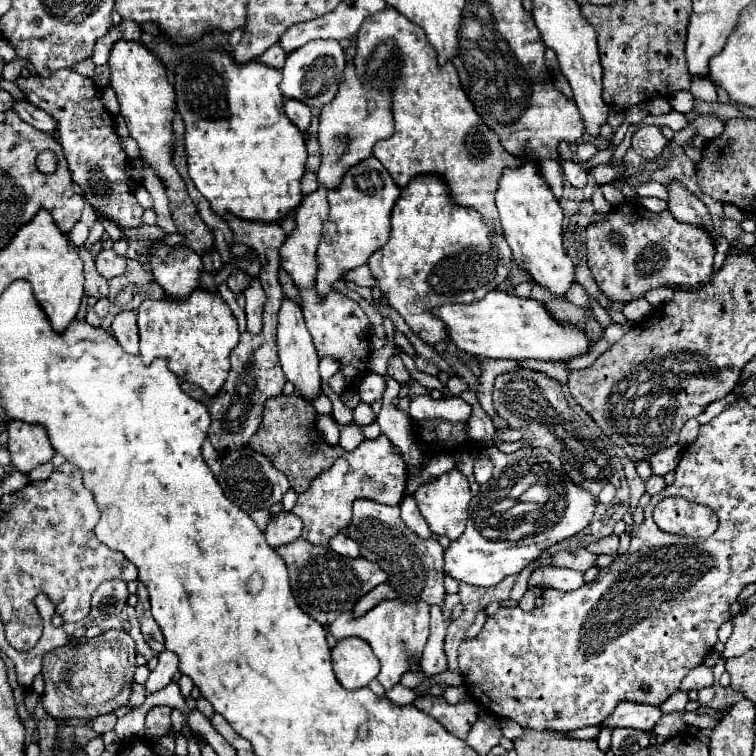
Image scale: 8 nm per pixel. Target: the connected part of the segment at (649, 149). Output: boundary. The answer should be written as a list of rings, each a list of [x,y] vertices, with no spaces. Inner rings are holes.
[[[640,126],[632,136],[632,148],[648,160],[654,160],[666,144],[668,140],[662,136],[658,126]]]

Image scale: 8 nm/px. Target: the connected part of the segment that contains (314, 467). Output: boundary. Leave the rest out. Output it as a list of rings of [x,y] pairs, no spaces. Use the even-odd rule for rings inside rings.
[[[296,392],[296,394],[280,394],[274,398],[268,398],[264,404],[264,416],[262,416],[262,424],[256,430],[256,434],[250,438],[250,448],[254,448],[256,452],[266,454],[272,464],[284,472],[290,480],[290,486],[300,494],[304,492],[312,478],[316,478],[320,472],[328,470],[328,466],[332,466],[332,462],[344,454],[342,446],[328,446],[320,432],[316,430],[316,410]]]

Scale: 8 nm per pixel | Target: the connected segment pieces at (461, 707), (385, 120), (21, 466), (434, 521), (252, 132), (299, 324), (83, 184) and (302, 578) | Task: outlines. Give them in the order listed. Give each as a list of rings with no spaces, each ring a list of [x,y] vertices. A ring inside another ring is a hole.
[[[424,694],[414,700],[414,706],[418,710],[434,716],[450,734],[454,734],[460,740],[466,740],[468,730],[478,720],[478,706],[472,700],[464,700],[464,702],[452,706],[442,696],[434,698],[430,694]]]
[[[346,66],[344,82],[338,88],[338,94],[330,104],[326,104],[320,112],[320,128],[318,142],[322,150],[322,164],[318,170],[318,184],[330,190],[336,190],[344,178],[344,174],[358,162],[372,156],[372,148],[378,140],[390,138],[394,134],[394,120],[390,110],[390,88],[384,84],[382,88],[364,86],[354,66]]]
[[[12,420],[8,424],[8,444],[12,464],[20,472],[30,472],[40,464],[50,462],[54,456],[50,438],[46,428],[40,424],[28,424],[20,420]]]
[[[452,468],[444,474],[440,474],[438,478],[430,480],[428,484],[422,484],[414,494],[414,500],[418,504],[418,510],[420,514],[424,516],[426,524],[430,526],[430,530],[438,536],[448,536],[450,540],[456,540],[464,534],[464,528],[466,528],[466,512],[468,512],[468,502],[472,498],[472,492],[470,492],[470,482],[468,478],[458,470],[458,468]]]
[[[224,48],[194,52],[174,70],[176,112],[186,126],[184,148],[188,156],[188,174],[198,192],[210,202],[210,208],[220,216],[232,212],[244,220],[278,222],[302,200],[300,180],[304,176],[306,142],[302,132],[288,122],[288,116],[282,110],[284,96],[280,94],[278,84],[278,68],[266,66],[260,60],[238,64],[232,52]]]
[[[286,294],[282,298],[282,306],[278,312],[278,358],[280,366],[284,368],[284,376],[302,392],[304,398],[314,398],[316,394],[320,394],[322,380],[318,374],[318,356],[312,344],[312,336],[306,330],[300,306]]]
[[[58,70],[48,78],[18,76],[16,86],[26,94],[26,100],[32,106],[56,118],[56,138],[64,150],[70,176],[94,212],[120,228],[142,226],[144,208],[128,190],[128,156],[120,146],[114,118],[104,108],[102,88],[92,78],[74,70]]]
[[[298,538],[288,546],[280,546],[276,552],[288,566],[290,586],[298,606],[322,626],[330,626],[330,622],[336,620],[338,612],[352,610],[354,604],[374,586],[388,582],[388,574],[380,566],[376,566],[376,562],[370,562],[366,558],[344,558],[330,548],[312,546],[304,538]]]

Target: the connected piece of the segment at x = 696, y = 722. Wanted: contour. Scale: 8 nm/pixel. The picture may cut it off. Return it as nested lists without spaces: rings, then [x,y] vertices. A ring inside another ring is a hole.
[[[689,711],[684,714],[684,723],[688,727],[695,726],[700,729],[714,729],[718,725],[718,722],[719,720],[715,719],[711,715],[699,715]]]

